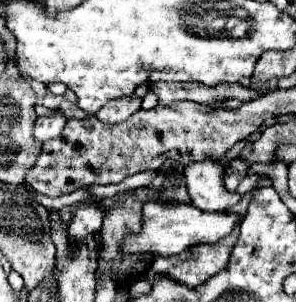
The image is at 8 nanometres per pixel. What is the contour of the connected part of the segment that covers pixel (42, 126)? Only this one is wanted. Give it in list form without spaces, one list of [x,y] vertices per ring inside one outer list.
[[[56,110],[54,116],[40,116],[36,120],[36,126],[34,126],[34,138],[44,144],[46,140],[52,140],[52,138],[58,138],[62,128],[66,124],[66,118],[60,110]]]

